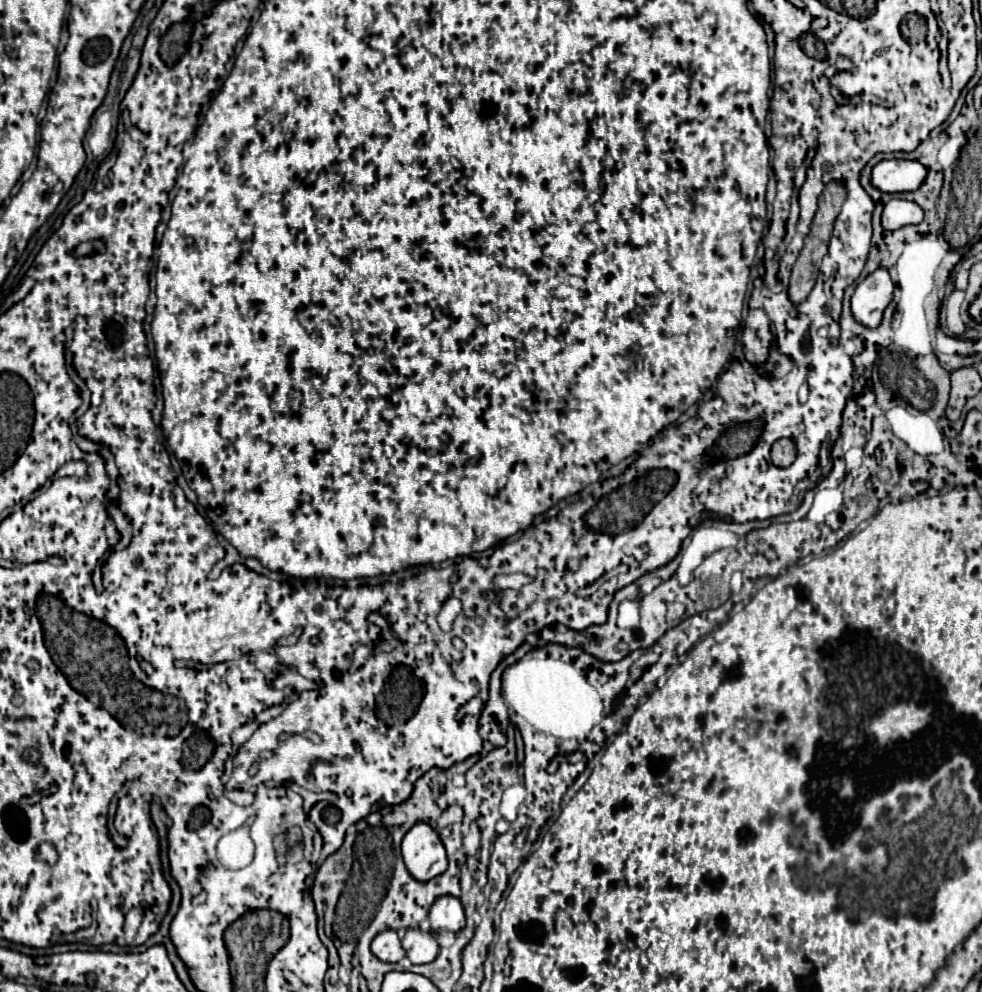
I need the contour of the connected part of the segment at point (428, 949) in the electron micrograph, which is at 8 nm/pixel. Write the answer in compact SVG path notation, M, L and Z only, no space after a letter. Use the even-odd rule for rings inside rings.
M420 928L406 930L406 934L402 938L402 946L412 964L428 964L438 956L438 950L440 950L434 936Z

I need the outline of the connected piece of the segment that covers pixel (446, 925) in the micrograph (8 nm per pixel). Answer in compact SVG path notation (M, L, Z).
M442 896L434 902L434 906L430 908L430 926L432 930L446 930L456 934L458 930L462 930L466 926L466 918L464 918L464 908L460 904L458 898L454 896Z

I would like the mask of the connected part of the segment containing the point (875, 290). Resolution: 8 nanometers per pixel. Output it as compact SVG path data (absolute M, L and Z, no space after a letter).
M878 268L868 274L854 290L852 314L868 328L876 328L882 320L884 308L890 304L894 284L886 268Z

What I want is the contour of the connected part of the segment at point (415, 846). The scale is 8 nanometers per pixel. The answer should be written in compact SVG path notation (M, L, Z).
M418 822L402 840L402 858L418 882L430 882L448 868L446 850L438 834L424 822Z

